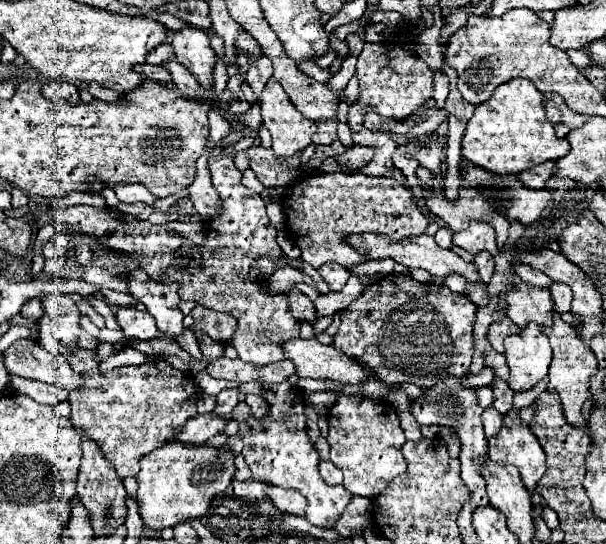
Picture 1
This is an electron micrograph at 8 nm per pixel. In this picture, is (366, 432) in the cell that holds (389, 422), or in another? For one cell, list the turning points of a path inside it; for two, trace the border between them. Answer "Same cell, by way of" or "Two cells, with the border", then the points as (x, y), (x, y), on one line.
Same cell, by way of (376, 422)

